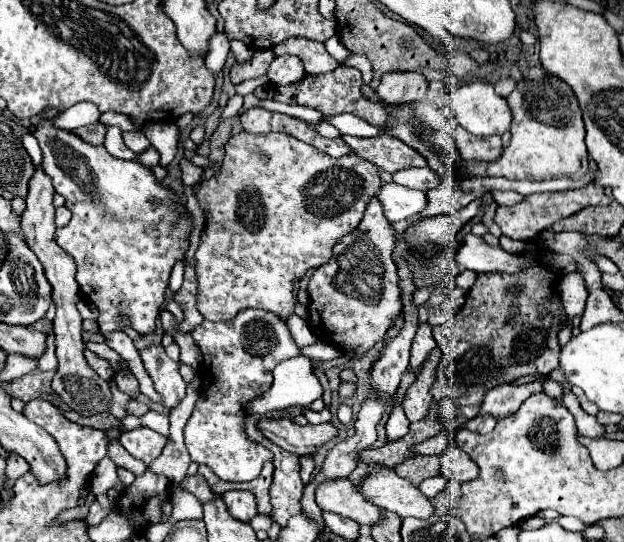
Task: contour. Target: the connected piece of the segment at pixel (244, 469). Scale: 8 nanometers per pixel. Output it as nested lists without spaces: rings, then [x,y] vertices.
[[[246,309],[228,321],[202,321],[192,329],[192,337],[202,351],[200,379],[202,397],[186,423],[184,439],[190,459],[208,465],[224,481],[252,481],[272,453],[244,435],[244,403],[262,395],[272,385],[272,371],[278,363],[298,357],[300,349],[282,317],[264,309]]]

